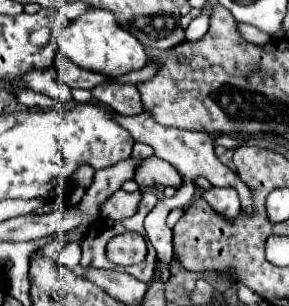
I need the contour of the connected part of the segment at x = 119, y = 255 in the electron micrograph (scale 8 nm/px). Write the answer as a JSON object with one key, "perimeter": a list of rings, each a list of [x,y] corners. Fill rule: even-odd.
{"perimeter":[[[123,232],[111,238],[106,246],[107,258],[116,265],[139,264],[147,256],[145,238],[139,232]]]}

